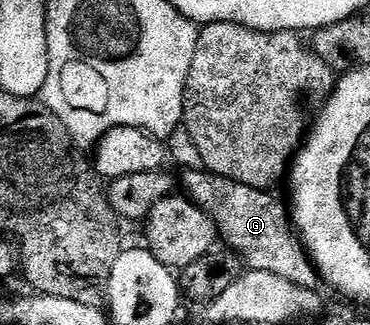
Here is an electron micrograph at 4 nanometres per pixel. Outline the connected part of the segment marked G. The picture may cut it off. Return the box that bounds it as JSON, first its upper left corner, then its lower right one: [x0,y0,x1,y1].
[182,167,320,291]

